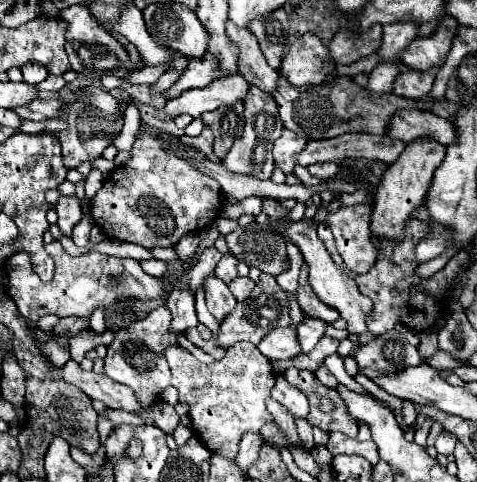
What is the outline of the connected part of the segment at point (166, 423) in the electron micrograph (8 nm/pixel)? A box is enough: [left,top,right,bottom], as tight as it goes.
[145,401,179,433]

